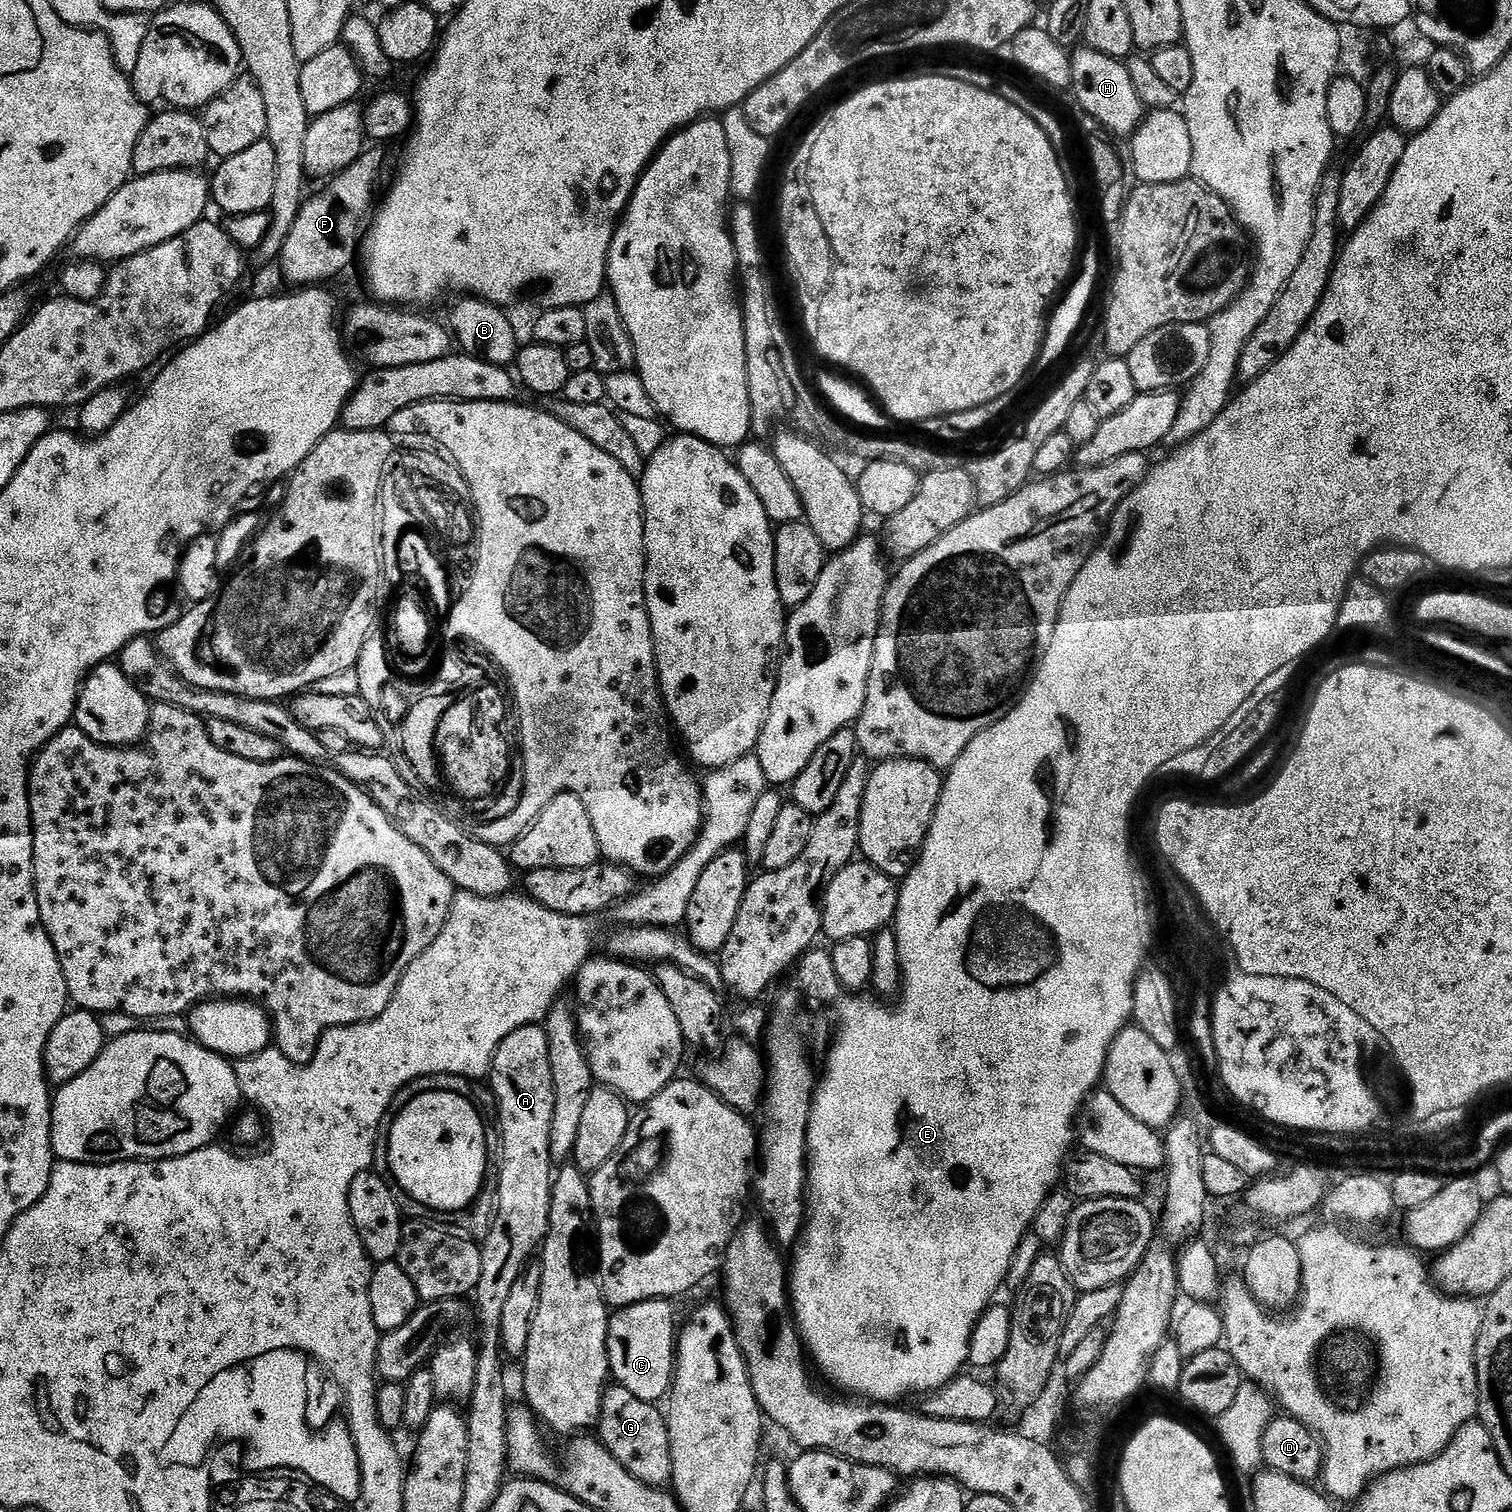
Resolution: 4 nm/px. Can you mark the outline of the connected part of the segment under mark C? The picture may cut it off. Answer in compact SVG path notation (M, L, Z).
M668 1298L643 1300L613 1311L608 1322L608 1370L611 1379L619 1387L630 1390L630 1394L642 1398L642 1402L656 1404L663 1401L672 1390L672 1377L676 1366L676 1341L678 1339L678 1320L676 1324L676 1312L672 1309L672 1304L673 1301Z

